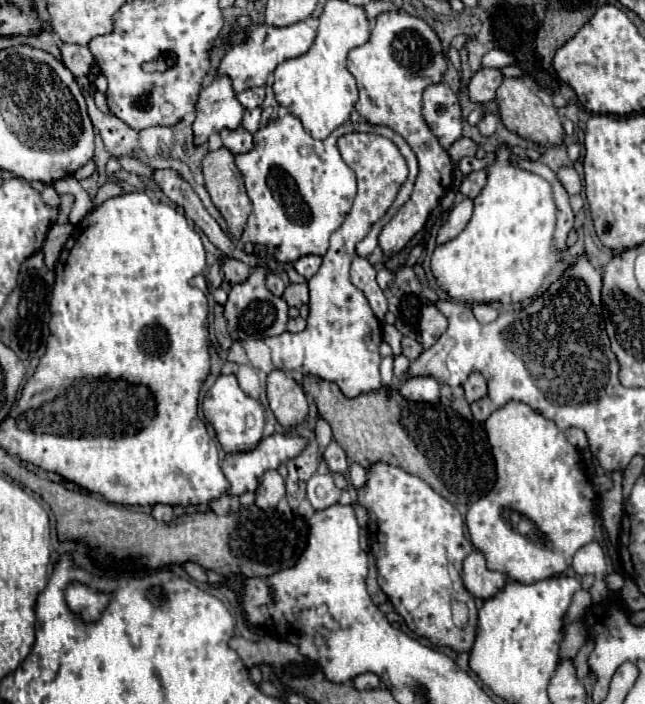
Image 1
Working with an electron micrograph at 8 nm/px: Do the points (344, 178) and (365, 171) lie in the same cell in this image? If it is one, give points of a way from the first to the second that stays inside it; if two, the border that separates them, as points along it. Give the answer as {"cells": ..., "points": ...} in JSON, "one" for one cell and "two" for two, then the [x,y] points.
{"cells":"two","points":[[345,218],[351,211],[354,197],[357,193],[357,183],[355,173],[341,158],[338,149],[339,139]]}

